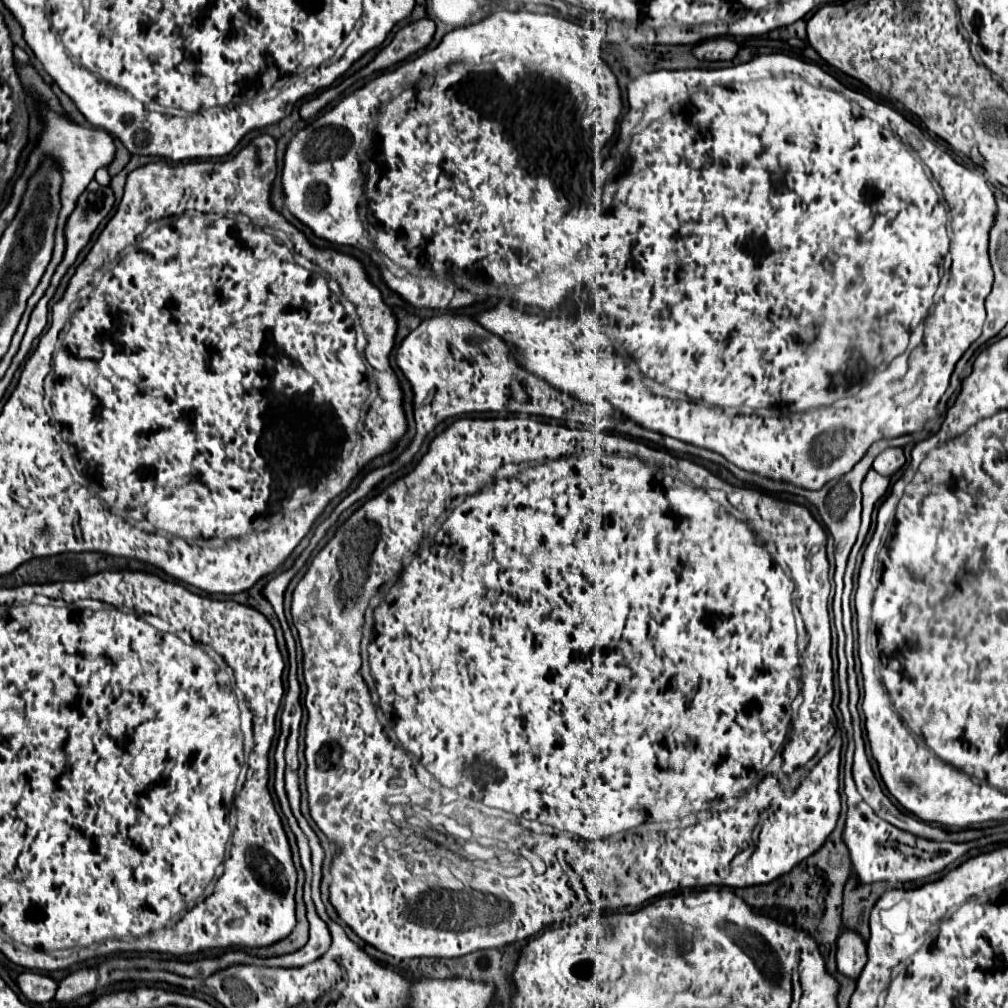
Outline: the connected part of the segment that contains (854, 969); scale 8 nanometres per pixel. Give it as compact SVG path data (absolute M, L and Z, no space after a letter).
M843 930L837 940L837 968L849 978L857 978L867 962L867 946L853 930Z

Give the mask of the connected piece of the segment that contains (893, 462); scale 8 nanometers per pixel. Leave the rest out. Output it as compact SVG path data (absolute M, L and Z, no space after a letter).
M887 448L887 450L883 450L883 452L875 458L873 470L877 470L877 472L883 474L883 476L891 476L891 474L895 474L903 464L905 464L903 450L901 450L901 448Z

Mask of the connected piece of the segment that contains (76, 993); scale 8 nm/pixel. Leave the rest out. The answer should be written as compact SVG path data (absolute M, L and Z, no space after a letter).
M89 966L89 968L81 968L71 972L69 976L65 976L59 986L57 986L57 996L55 1000L61 1004L69 1004L75 998L89 994L97 988L99 984L99 974L97 974L97 966Z

